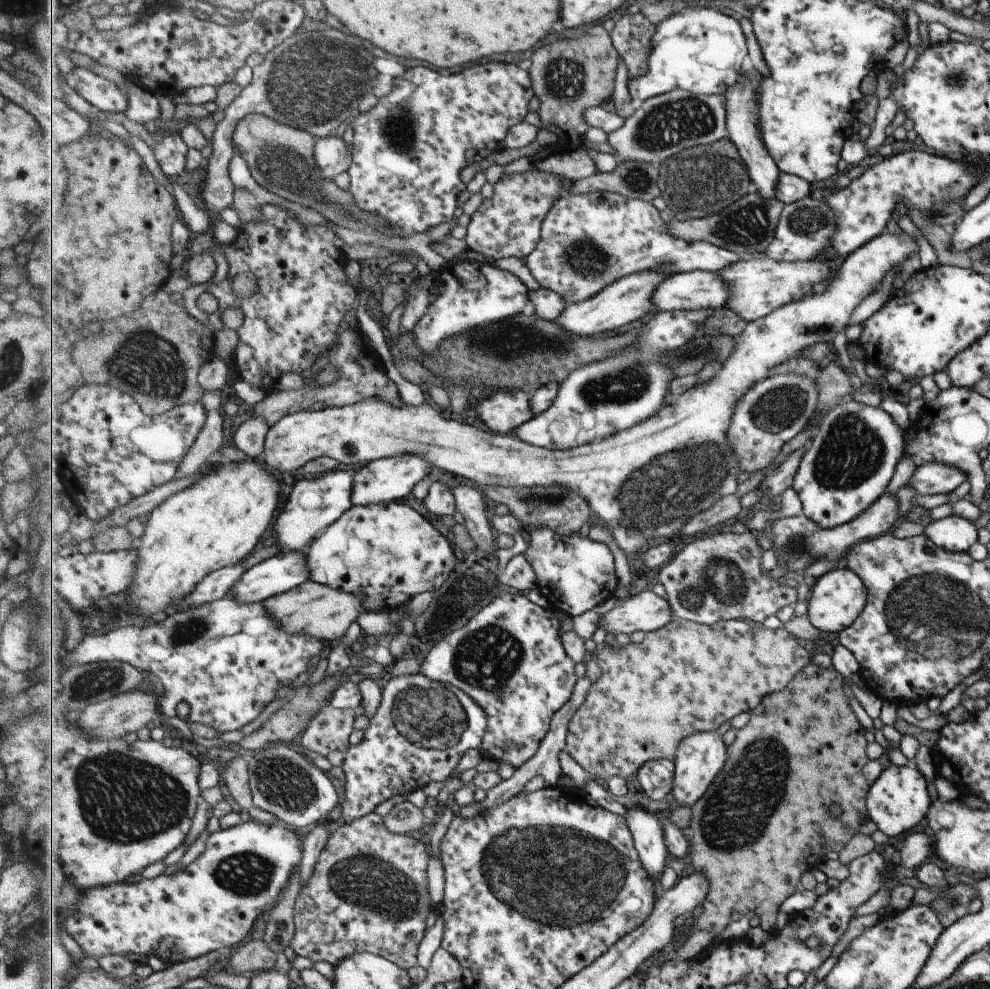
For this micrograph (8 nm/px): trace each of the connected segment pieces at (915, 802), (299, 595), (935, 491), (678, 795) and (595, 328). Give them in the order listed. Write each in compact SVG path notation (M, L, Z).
M890 765L879 774L868 793L868 819L887 837L895 837L915 828L930 808L927 786L922 774L912 765Z
M308 581L290 592L269 598L264 602L264 606L289 633L312 635L325 642L341 641L348 634L349 628L365 612L364 598L361 595L314 581Z
M926 463L916 467L905 485L915 490L917 495L947 495L965 481L965 476L958 469Z
M700 731L687 736L680 745L677 760L674 761L676 778L670 795L672 805L687 805L692 808L699 800L702 800L715 783L717 776L724 771L728 758L728 745L721 734L714 731Z
M662 269L630 275L605 288L605 291L594 298L579 303L569 303L556 319L556 324L577 337L591 337L609 330L617 330L630 321L644 320L644 316L655 312L652 304L655 288L670 276Z

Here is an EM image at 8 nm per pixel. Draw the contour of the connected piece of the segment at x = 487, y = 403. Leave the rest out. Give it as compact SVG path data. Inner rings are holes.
M511 389L476 401L475 405L470 405L469 411L477 415L490 431L506 435L534 418L531 398L531 394L523 389Z

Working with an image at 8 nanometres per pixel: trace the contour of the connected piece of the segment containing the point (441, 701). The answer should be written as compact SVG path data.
M419 673L404 677L386 676L385 682L381 705L375 717L370 719L363 740L344 754L341 768L346 773L346 778L343 781L343 803L339 811L345 824L352 824L374 813L381 802L396 794L403 797L430 782L446 781L452 776L459 760L467 754L467 750L481 749L489 727L485 710L455 686L429 681Z

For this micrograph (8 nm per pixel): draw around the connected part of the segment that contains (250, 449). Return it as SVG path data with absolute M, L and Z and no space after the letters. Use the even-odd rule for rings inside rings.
M253 415L239 426L233 439L238 449L253 460L261 460L269 430L270 425L262 417Z

